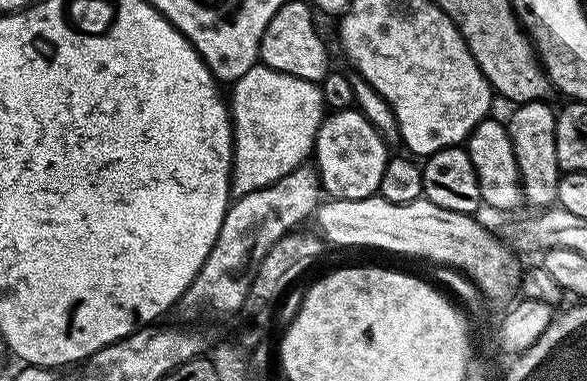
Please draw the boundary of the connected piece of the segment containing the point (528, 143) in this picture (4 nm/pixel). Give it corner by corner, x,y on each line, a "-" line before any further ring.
534,100
533,102
529,102
528,104
518,105
514,109
515,113
512,114
511,120
508,119
506,121
507,132
511,135
511,145
513,146
513,154
515,155
515,161
517,162
517,166
519,167
519,178
523,185
523,199
529,205
532,204
532,209
535,210
543,210
548,206
554,205
557,201
557,186
559,185
559,177
561,175
559,170
559,163
557,162
557,142
555,141
555,117
557,115
556,109
553,107
550,108
550,103
544,102
542,100

